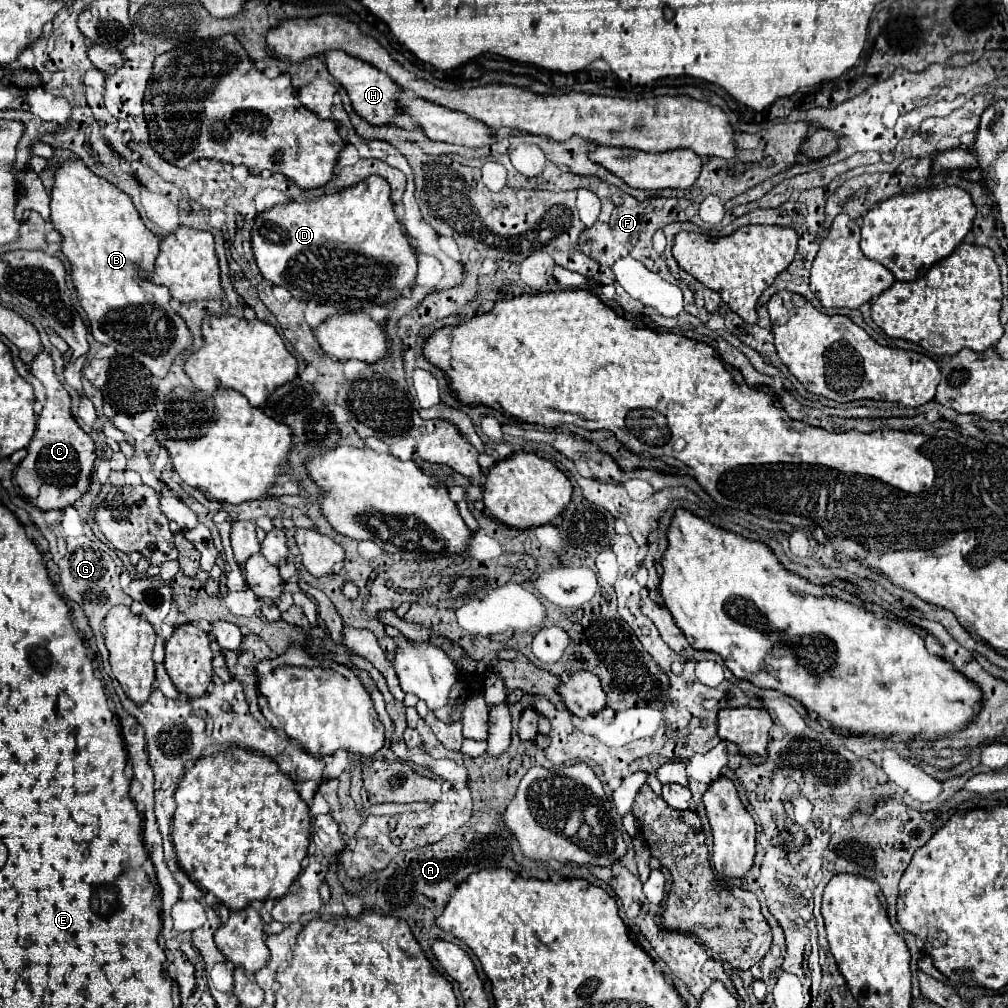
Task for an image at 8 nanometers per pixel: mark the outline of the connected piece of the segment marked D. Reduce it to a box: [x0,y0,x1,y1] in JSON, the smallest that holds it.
[251,177,417,311]

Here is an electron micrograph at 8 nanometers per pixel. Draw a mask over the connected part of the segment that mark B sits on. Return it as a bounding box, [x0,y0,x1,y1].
[51,157,191,377]

